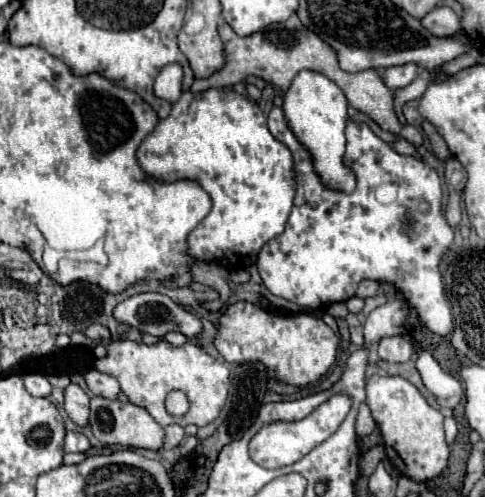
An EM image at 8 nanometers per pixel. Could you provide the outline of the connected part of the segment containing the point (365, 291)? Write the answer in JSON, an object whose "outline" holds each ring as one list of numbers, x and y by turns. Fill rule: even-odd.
{"outline":[[362,281,362,283,358,285,356,295,362,297,362,299,368,299,368,297,378,295,378,289,380,289,380,283,378,283,378,281]]}

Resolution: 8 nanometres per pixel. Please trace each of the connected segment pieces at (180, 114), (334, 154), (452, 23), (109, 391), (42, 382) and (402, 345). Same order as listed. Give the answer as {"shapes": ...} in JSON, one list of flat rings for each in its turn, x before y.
{"shapes":[[[208,89,204,93,198,93,198,95,192,95,190,91,182,93,180,99,172,105,172,111,166,119,162,119,156,129,142,141,142,145,138,147,138,161,140,161,140,167,144,169,144,173,152,175,154,179,158,181,178,181,178,179,194,179,198,181,206,191,208,195,212,197,212,211,204,217,204,221,190,233,188,237,188,253,196,259,196,261,222,261,222,259,232,259,236,257,238,263,254,263,256,261,256,255,260,251,260,247,268,241,268,239,274,239,276,235,280,235,280,231,284,231,286,227,286,221,288,221,288,215,290,215,290,209,292,209,292,155,288,151,288,147,284,147,284,143,280,143,278,139,274,139,266,127,266,115,262,115,260,107,254,103,254,101,246,101,240,93,236,91,218,91,218,89]],[[300,71,284,95,282,109,290,131,308,149,312,157,312,167,318,173,320,181,328,189,352,193,356,187,356,177,352,169,344,165,344,147,346,147,344,129,348,121,348,101,342,89,322,73]],[[436,7,422,19,422,27,436,37,450,37,460,31,460,19,450,7]],[[96,369,88,371,84,377,86,377,86,385,94,395,100,395,106,399,116,399,120,395,120,383,114,377,100,373]],[[28,373,28,375,24,375,24,387,26,387,26,391,30,395,38,395,38,397,48,397,50,391,52,391,48,379,42,373]],[[384,337,378,345,378,357,390,363,402,363,412,359,414,347,404,337]]]}

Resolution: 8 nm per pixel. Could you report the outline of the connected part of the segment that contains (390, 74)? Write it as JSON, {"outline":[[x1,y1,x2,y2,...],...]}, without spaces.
{"outline":[[406,63,406,65,384,69,382,77,390,89,400,89,400,87,410,85,418,73,420,73,420,67,416,63]]}

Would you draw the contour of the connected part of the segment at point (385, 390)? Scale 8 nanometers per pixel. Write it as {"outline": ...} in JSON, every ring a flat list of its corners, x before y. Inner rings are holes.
{"outline":[[374,375,366,383,366,405,374,421,380,425,384,437,385,453,398,473,414,479,428,481,438,477,448,465,448,443,442,429,442,413,428,405,422,393,404,377]]}

